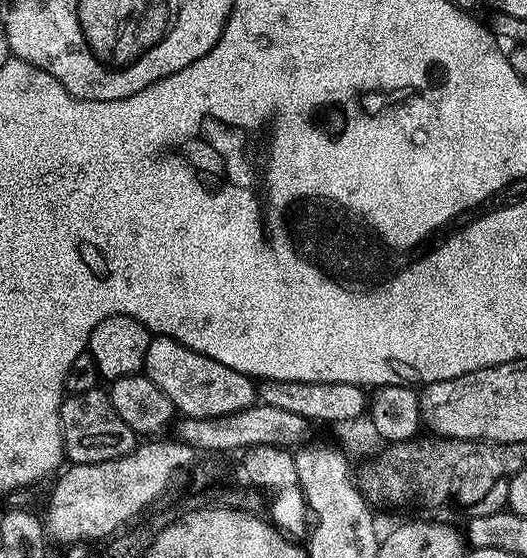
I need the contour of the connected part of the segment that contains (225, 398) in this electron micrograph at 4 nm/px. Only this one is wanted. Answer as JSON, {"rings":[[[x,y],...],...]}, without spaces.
{"rings":[[[154,335],[148,345],[144,373],[174,402],[175,412],[187,419],[211,419],[240,413],[256,402],[256,383],[228,365],[220,365],[204,353],[188,349],[179,339],[167,335]]]}

